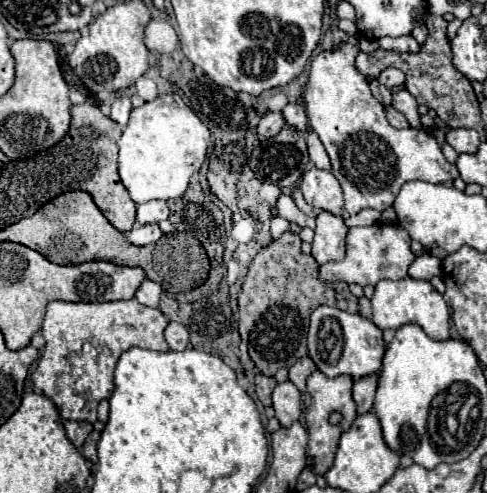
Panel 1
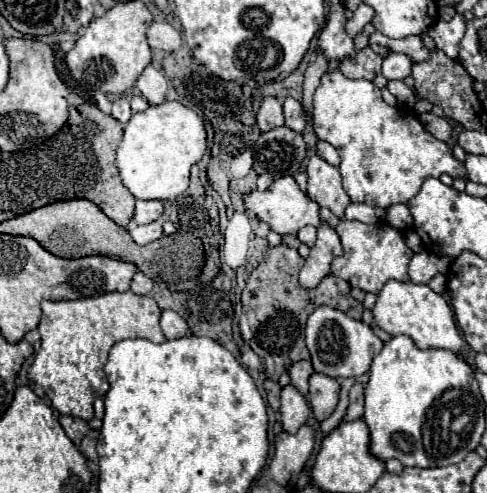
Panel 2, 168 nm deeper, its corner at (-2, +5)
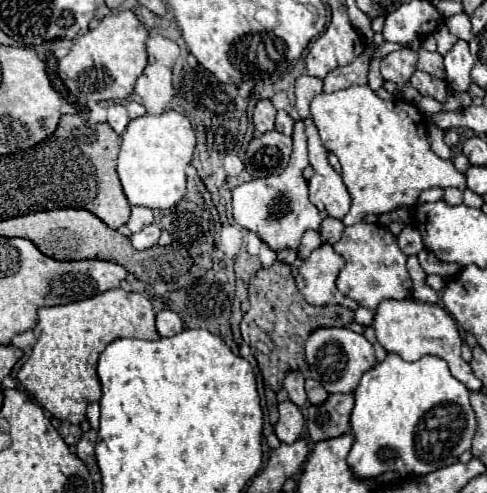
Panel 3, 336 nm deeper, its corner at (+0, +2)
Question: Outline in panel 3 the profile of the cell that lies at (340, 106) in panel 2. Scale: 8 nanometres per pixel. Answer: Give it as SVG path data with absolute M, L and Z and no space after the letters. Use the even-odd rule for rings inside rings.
M354 85L342 91L316 95L310 103L310 113L318 127L324 147L340 159L342 179L344 185L348 187L348 193L352 195L352 207L348 215L342 219L346 227L362 221L362 217L366 215L382 215L402 205L416 205L418 195L424 189L432 187L440 189L456 187L460 191L466 189L466 177L460 171L456 171L454 163L450 159L440 159L432 153L426 139L426 119L422 111L414 105L410 107L408 103L398 99L384 101L368 85Z

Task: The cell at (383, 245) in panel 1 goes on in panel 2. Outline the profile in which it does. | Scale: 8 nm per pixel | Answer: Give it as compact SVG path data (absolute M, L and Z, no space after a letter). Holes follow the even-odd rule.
M340 220L336 226L336 232L340 236L344 254L340 258L332 260L332 274L348 280L352 286L362 288L364 292L378 294L386 280L394 278L400 282L408 280L408 262L414 256L414 252L406 246L402 232L388 226L386 222L378 224L362 224L362 222L348 222Z

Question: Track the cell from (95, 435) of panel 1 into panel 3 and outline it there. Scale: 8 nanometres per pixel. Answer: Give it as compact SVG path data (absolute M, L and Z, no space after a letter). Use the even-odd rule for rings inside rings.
M88 431L80 437L80 441L76 443L76 457L82 459L86 463L86 467L96 473L98 465L96 465L96 457L94 457L94 445L96 445L96 431Z

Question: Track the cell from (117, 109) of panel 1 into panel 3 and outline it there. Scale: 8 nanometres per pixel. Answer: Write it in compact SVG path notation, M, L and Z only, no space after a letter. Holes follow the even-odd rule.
M114 103L108 107L108 125L120 135L126 125L128 125L128 113L126 113L126 107L122 103Z

